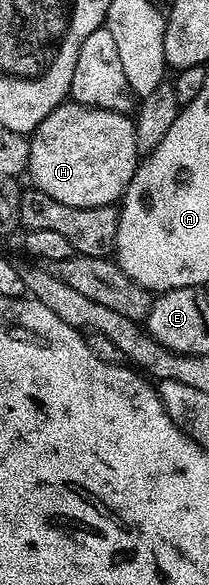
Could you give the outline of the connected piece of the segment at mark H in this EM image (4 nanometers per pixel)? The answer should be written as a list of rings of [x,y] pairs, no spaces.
[[[73,100],[63,102],[29,135],[28,178],[34,181],[31,183],[37,189],[52,196],[52,200],[60,200],[60,204],[72,204],[72,208],[115,205],[128,188],[140,161],[134,124],[135,119],[130,114],[117,114],[111,110],[80,106]]]

